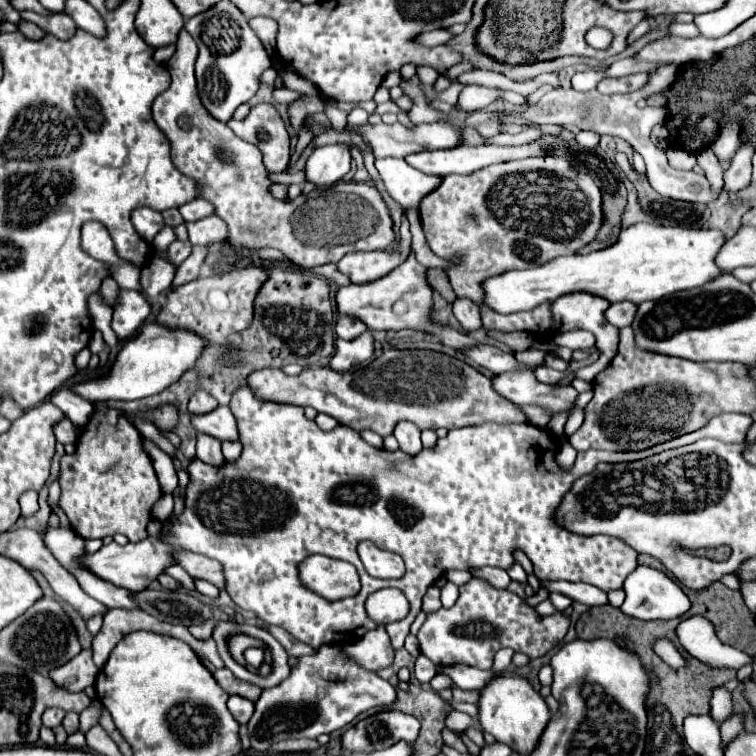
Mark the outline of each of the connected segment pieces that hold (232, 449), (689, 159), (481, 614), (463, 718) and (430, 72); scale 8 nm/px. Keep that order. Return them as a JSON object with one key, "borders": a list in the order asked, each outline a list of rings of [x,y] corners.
{"borders":[[[[223,442],[223,456],[227,462],[237,460],[241,456],[241,450],[243,450],[241,442]]],[[[669,148],[669,150],[667,150],[667,158],[669,158],[669,164],[671,164],[673,168],[693,168],[693,166],[697,164],[695,154],[683,152],[683,150],[673,150],[673,148]]],[[[471,578],[461,586],[459,600],[453,608],[441,608],[427,616],[417,638],[421,652],[437,666],[465,664],[489,670],[489,658],[501,648],[513,648],[529,658],[545,656],[567,634],[569,618],[561,612],[553,616],[539,616],[517,594],[493,588],[485,578]]],[[[451,710],[451,714],[447,716],[445,720],[447,728],[453,730],[453,732],[463,732],[467,726],[473,726],[473,718],[463,714],[463,712],[457,712],[457,710]]],[[[421,66],[421,68],[417,68],[417,78],[419,78],[419,84],[421,86],[431,86],[435,80],[437,80],[437,72],[433,70],[433,68],[429,68],[429,66]]]]}

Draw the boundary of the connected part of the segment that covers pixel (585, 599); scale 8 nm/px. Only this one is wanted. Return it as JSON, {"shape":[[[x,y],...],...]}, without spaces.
{"shape":[[[539,582],[539,588],[545,586],[545,590],[549,592],[559,592],[569,596],[575,602],[587,604],[587,606],[603,606],[607,604],[607,592],[599,590],[597,586],[591,584],[573,584],[573,582]]]}

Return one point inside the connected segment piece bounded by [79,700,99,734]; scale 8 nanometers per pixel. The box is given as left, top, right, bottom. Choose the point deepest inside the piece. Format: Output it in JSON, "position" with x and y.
{"position":[89,718]}

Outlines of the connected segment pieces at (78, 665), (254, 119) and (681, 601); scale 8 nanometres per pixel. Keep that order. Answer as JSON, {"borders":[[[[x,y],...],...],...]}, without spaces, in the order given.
{"borders":[[[[81,650],[81,654],[77,654],[71,662],[67,662],[65,666],[59,666],[57,670],[49,672],[49,678],[69,690],[69,692],[81,692],[87,686],[95,684],[99,668],[93,664],[91,658],[91,650]]],[[[259,104],[255,108],[251,108],[249,116],[245,116],[243,120],[229,120],[227,126],[245,142],[255,144],[265,158],[265,166],[269,166],[271,172],[283,172],[287,168],[289,162],[289,134],[285,128],[285,122],[279,118],[279,112],[271,106],[271,104]]],[[[637,566],[623,582],[623,590],[625,590],[625,602],[621,610],[639,620],[671,620],[679,618],[689,610],[689,598],[677,584],[677,580],[649,566]]]]}

